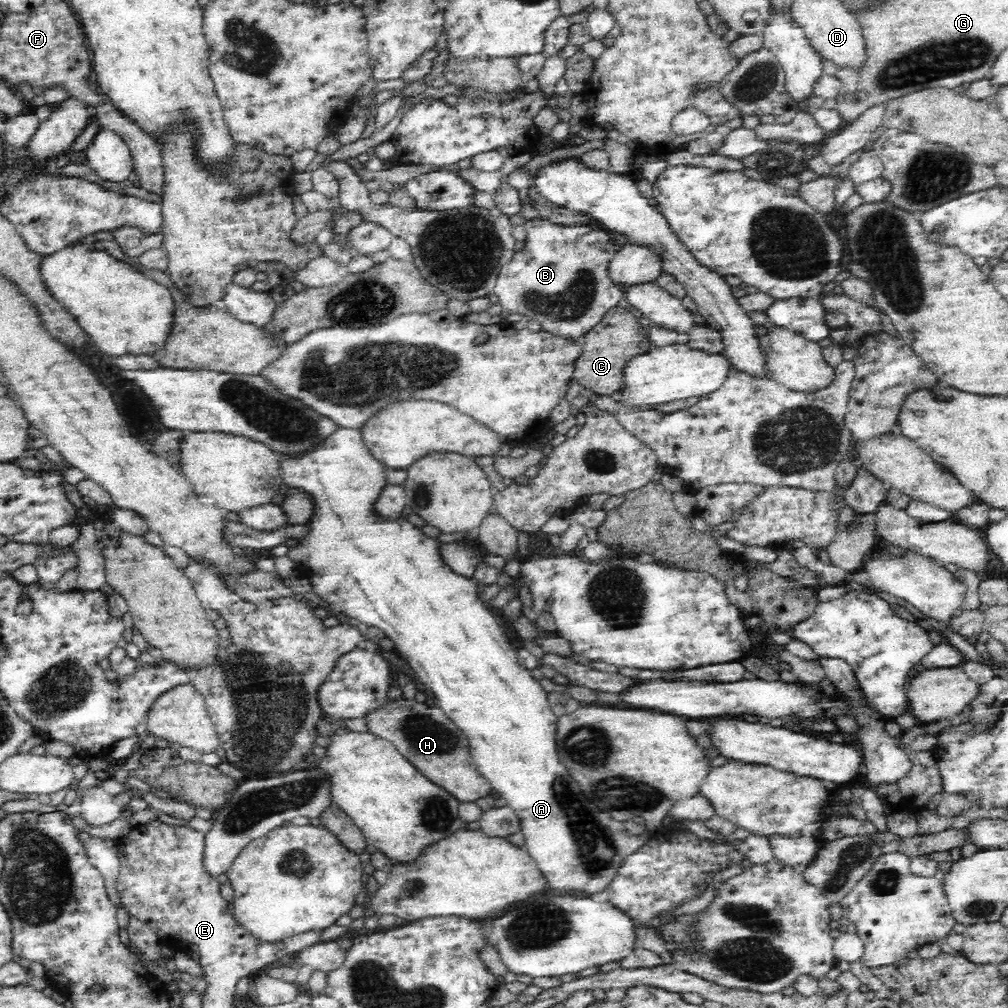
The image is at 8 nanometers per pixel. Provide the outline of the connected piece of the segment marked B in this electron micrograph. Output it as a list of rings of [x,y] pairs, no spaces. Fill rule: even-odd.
[[[542,216],[532,220],[526,219],[522,226],[526,232],[525,246],[516,252],[509,264],[502,267],[495,284],[494,294],[498,296],[498,302],[504,312],[522,314],[528,321],[540,322],[541,330],[547,334],[577,342],[625,296],[625,292],[622,292],[622,289],[608,276],[607,268],[618,250],[612,233],[604,228],[592,228],[597,226],[596,224],[554,224],[553,221],[546,220]]]

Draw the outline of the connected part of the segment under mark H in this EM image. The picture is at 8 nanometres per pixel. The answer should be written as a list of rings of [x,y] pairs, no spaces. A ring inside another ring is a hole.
[[[402,697],[384,701],[363,718],[368,732],[388,740],[428,780],[442,784],[448,792],[452,790],[460,802],[475,801],[490,794],[490,784],[486,784],[487,778],[476,768],[465,732],[440,707],[431,708],[424,702]]]

